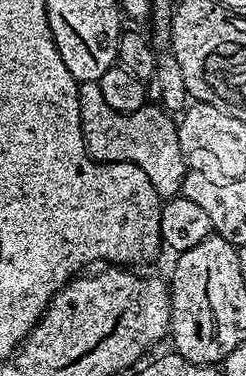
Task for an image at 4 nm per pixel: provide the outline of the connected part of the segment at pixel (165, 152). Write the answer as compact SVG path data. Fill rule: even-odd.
M84 81L79 87L81 107L81 131L87 150L96 161L120 161L133 163L149 175L153 191L160 199L178 197L183 191L183 177L189 172L189 164L178 143L177 121L162 107L148 103L132 113L113 111L101 96L97 81ZM155 108L155 109L154 109Z

